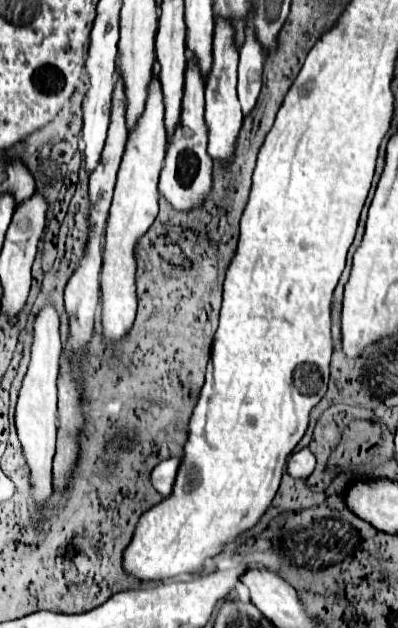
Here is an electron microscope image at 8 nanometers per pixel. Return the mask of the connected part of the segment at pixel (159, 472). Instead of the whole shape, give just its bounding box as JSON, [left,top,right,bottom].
[150,458,180,498]

